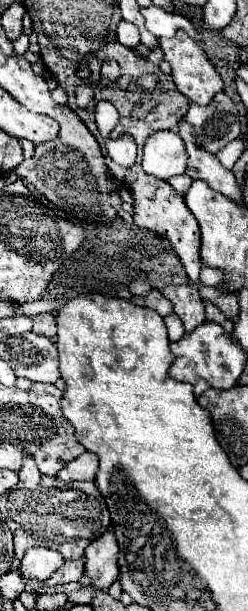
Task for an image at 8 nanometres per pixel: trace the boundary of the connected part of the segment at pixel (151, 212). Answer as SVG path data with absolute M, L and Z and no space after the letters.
M77 106L77 116L85 122L85 126L91 130L91 134L99 140L101 152L105 154L107 168L113 172L113 176L115 176L119 182L123 182L123 184L131 190L131 194L133 194L133 198L135 198L135 204L133 204L133 222L135 222L137 226L141 226L141 228L153 230L153 232L165 236L165 238L171 242L173 250L179 254L179 258L181 258L181 262L183 262L183 266L185 266L185 272L187 272L189 280L191 280L191 282L199 282L199 272L201 272L201 266L203 266L203 264L199 264L199 224L197 224L195 216L191 216L191 210L187 208L185 198L183 198L177 190L173 190L167 182L163 182L163 180L159 180L159 178L153 178L153 176L149 176L147 172L143 172L143 168L141 168L141 154L139 154L139 158L137 158L137 168L121 168L121 166L117 166L115 162L111 162L111 158L107 156L105 140L101 138L99 130L97 130L97 126L95 126L95 118L93 118L91 108L79 108L79 106Z

